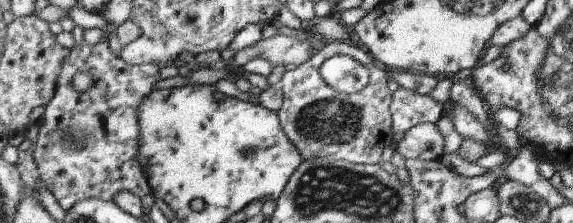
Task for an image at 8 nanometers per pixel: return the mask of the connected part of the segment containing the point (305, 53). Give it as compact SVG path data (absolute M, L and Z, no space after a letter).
M275 35L237 51L230 62L234 68L239 69L258 58L269 61L271 66L299 66L307 63L313 57L313 53L310 35L299 39L293 36Z

